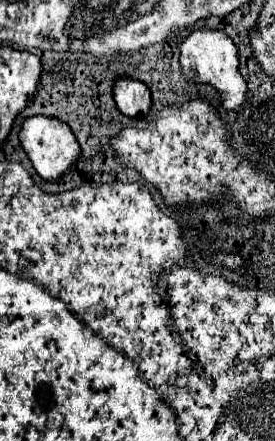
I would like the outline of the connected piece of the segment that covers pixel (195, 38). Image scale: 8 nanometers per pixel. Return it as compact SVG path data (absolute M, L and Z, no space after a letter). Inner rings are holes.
M197 29L179 45L179 51L181 51L181 71L183 71L185 79L199 83L199 85L211 85L219 93L221 107L225 111L235 111L245 103L247 83L245 83L243 75L239 73L237 47L223 31Z

